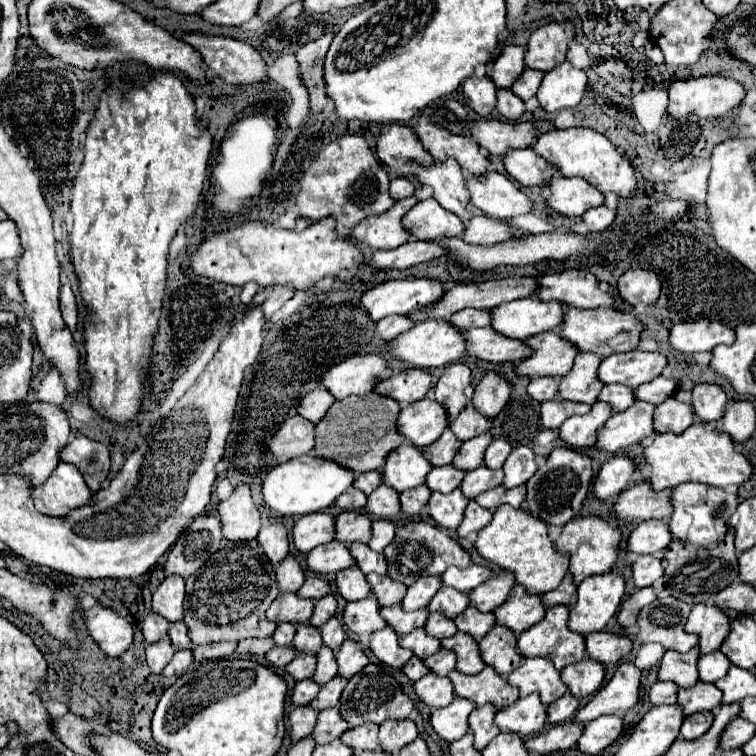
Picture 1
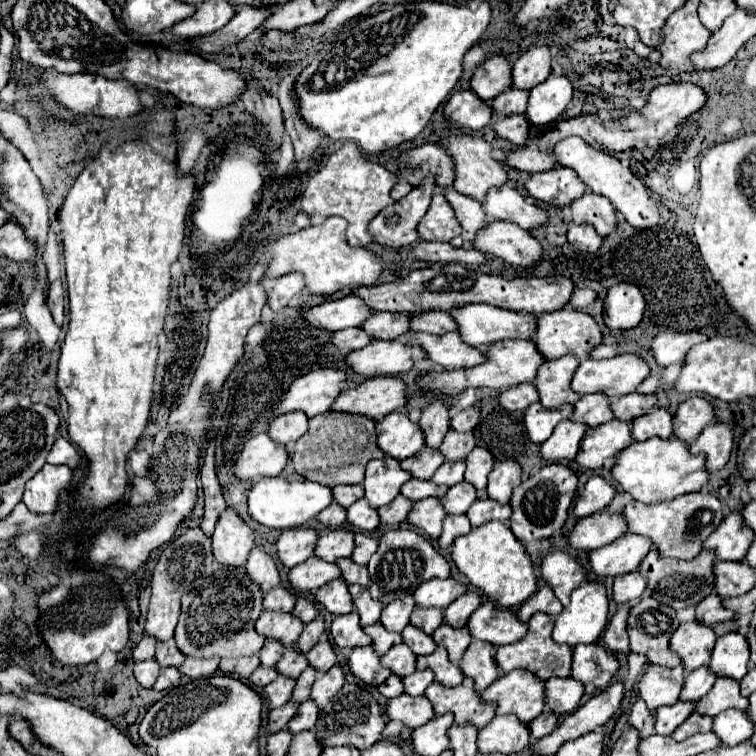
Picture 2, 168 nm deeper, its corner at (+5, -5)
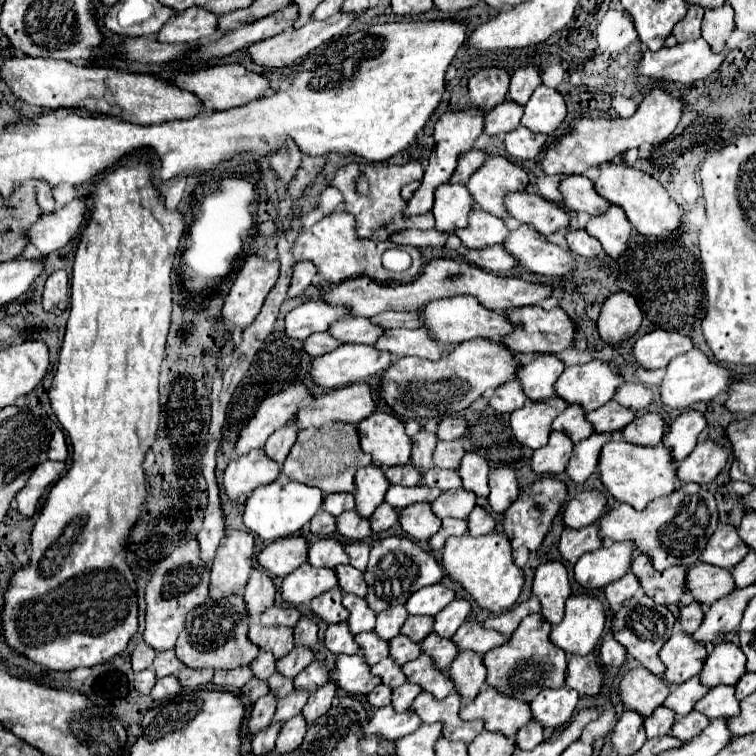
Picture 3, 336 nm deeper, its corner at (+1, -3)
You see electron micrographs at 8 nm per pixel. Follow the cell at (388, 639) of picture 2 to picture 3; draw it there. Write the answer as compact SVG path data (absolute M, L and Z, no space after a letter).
M372 630L372 632L362 632L356 636L356 642L360 644L362 648L362 654L366 658L366 662L370 666L374 666L376 662L380 662L382 658L390 656L390 644L382 638L378 638L378 634Z

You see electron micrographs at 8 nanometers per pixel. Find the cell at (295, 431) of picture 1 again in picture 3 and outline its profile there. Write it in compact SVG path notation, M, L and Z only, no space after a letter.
M250 450L248 454L236 456L230 460L224 472L224 488L230 500L240 500L242 496L252 494L254 488L270 484L278 478L280 466L260 450Z

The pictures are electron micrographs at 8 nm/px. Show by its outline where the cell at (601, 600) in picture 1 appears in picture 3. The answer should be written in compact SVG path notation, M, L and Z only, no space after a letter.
M572 594L566 600L566 614L550 632L550 640L566 654L590 654L606 626L604 604L588 594Z

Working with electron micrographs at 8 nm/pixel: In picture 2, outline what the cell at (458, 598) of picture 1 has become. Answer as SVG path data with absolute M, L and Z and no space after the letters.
M416 608L410 616L410 624L424 630L426 634L432 634L442 624L442 608Z

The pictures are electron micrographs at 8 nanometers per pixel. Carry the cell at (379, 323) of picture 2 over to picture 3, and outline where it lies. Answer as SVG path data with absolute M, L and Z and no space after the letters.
M350 316L344 318L342 322L336 322L330 330L334 338L342 342L354 342L354 344L374 344L382 334L386 332L382 326L372 324L370 318L360 318L360 316Z

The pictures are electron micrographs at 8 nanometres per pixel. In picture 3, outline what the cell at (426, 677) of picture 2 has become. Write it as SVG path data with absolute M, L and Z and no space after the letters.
M406 682L402 684L400 688L394 690L394 698L392 698L392 704L394 708L400 712L400 710L406 710L412 706L414 698L420 694L420 686L418 684L412 684L412 682Z

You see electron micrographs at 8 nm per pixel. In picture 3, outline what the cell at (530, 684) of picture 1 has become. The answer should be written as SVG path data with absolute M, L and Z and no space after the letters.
M486 684L474 700L462 706L462 718L482 718L486 722L486 730L500 730L508 738L516 738L518 730L532 720L532 710L530 702L516 696L506 696L494 686Z

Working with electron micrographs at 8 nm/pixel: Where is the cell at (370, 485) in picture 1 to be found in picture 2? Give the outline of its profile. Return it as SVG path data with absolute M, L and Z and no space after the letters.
M336 486L332 492L334 492L334 500L342 508L348 508L350 504L354 504L356 500L360 500L364 496L364 488L362 486Z

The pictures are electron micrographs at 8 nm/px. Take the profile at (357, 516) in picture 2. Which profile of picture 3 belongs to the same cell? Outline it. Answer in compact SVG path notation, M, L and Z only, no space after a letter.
M348 510L338 516L338 532L350 540L364 540L372 534L368 518L356 514L356 510Z

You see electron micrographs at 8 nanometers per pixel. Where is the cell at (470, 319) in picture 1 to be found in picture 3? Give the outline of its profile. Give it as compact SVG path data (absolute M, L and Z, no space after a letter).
M382 312L374 316L374 322L382 322L386 328L420 328L420 312Z

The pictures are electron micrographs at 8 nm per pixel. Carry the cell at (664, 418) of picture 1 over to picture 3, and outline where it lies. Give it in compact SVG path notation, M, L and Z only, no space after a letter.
M654 412L636 416L622 430L624 440L638 444L638 446L658 446L662 442L664 432L666 432L666 422L660 414L654 414Z

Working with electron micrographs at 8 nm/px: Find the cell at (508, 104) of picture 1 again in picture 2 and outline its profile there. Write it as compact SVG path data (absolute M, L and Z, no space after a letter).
M508 116L506 120L504 118L496 120L492 126L502 140L512 142L514 146L524 146L528 140L528 134L530 134L530 130L528 130L530 126L524 116Z

